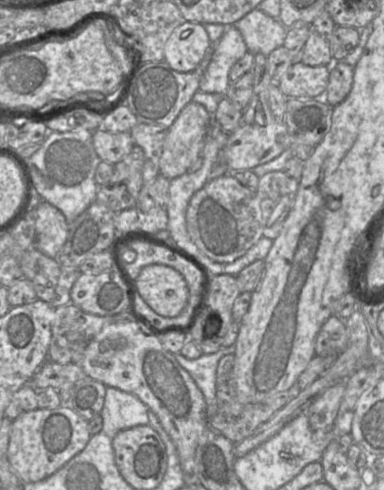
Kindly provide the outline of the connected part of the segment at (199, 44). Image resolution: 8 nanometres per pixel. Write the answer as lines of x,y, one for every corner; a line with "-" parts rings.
184,21
167,40
163,61
177,72
193,72
211,46
203,24

